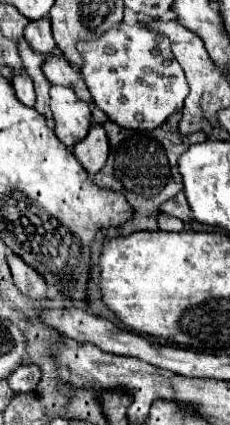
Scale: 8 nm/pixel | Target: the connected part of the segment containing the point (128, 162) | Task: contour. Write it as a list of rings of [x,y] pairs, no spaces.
[[[180,113],[170,115],[160,127],[152,131],[132,131],[132,129],[120,129],[116,123],[106,121],[102,127],[106,129],[108,141],[110,141],[110,155],[106,165],[98,171],[94,179],[98,179],[102,189],[120,191],[126,195],[128,203],[132,205],[132,219],[128,219],[124,225],[116,227],[116,233],[130,235],[134,231],[154,231],[158,229],[156,217],[160,213],[160,205],[168,199],[172,199],[178,191],[182,191],[182,175],[178,171],[178,159],[184,151],[190,149],[194,143],[206,141],[206,133],[182,137],[178,133],[178,121]]]

